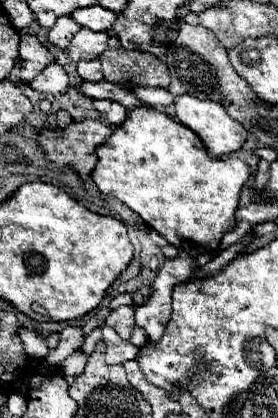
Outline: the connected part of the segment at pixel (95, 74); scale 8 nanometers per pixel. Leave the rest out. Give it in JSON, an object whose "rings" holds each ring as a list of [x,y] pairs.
{"rings":[[[81,59],[81,61],[77,63],[77,73],[79,73],[79,77],[85,79],[85,81],[101,81],[101,79],[103,79],[99,59],[93,59],[93,61]]]}

